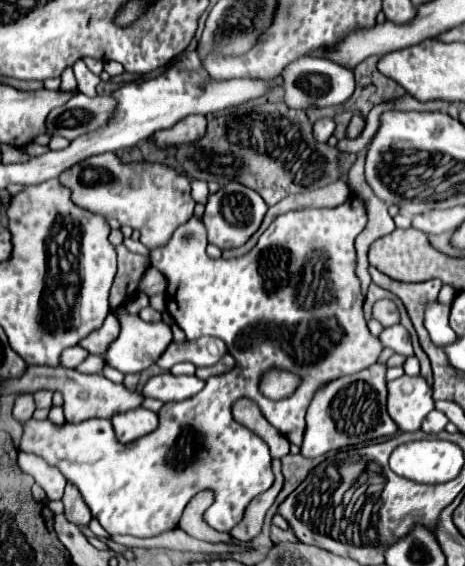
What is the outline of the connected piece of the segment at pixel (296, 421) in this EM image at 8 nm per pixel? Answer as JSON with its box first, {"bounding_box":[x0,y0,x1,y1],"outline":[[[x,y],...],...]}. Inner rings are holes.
{"bounding_box":[20,193,382,537],"outline":[[[354,193],[352,201],[346,201],[334,209],[302,209],[284,213],[276,221],[272,221],[254,249],[246,255],[234,259],[212,259],[206,255],[208,239],[204,223],[200,217],[192,215],[190,221],[186,221],[172,233],[166,245],[150,251],[152,267],[156,267],[168,279],[166,307],[186,338],[194,340],[211,336],[212,333],[214,337],[222,339],[228,345],[230,355],[240,361],[238,369],[208,379],[206,387],[192,399],[166,403],[158,413],[158,429],[148,433],[148,437],[140,437],[128,445],[116,441],[112,423],[108,419],[88,419],[78,425],[66,423],[62,427],[52,425],[48,419],[30,419],[28,423],[24,423],[20,449],[36,453],[38,457],[44,457],[50,465],[58,467],[64,477],[78,487],[92,515],[110,535],[154,537],[170,531],[178,527],[188,501],[204,489],[214,491],[214,503],[204,513],[204,521],[216,531],[232,531],[242,521],[250,501],[268,491],[274,483],[268,445],[232,417],[232,405],[242,397],[252,399],[272,427],[276,427],[290,443],[302,445],[302,435],[306,429],[306,409],[316,391],[326,381],[338,379],[340,375],[352,375],[374,365],[382,351],[380,341],[372,337],[366,327],[362,315],[360,281],[354,273],[354,239],[362,233],[366,223],[366,203]],[[186,233],[192,235],[190,241],[184,241]],[[272,369],[284,369],[300,375],[298,389],[282,401],[272,401],[260,393],[260,379]]]}

